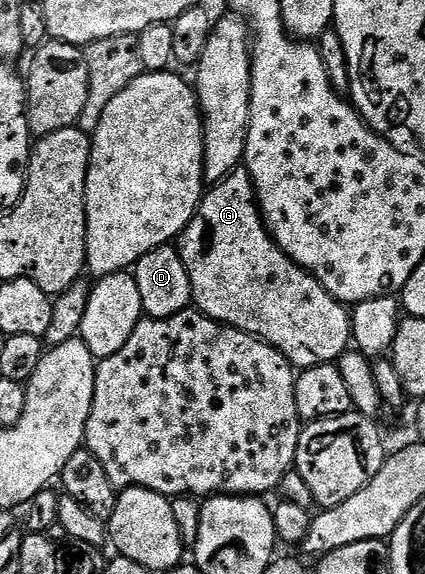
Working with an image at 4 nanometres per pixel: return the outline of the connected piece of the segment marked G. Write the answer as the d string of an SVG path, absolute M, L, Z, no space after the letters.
M237 168L222 181L215 183L200 200L196 214L180 233L178 249L182 264L190 276L192 301L195 309L221 322L233 326L235 330L245 330L248 334L270 344L282 356L286 356L293 368L308 370L311 366L335 363L352 342L352 319L345 303L338 301L322 284L303 270L298 263L272 238L260 217L260 207L256 204L256 191L247 170Z

